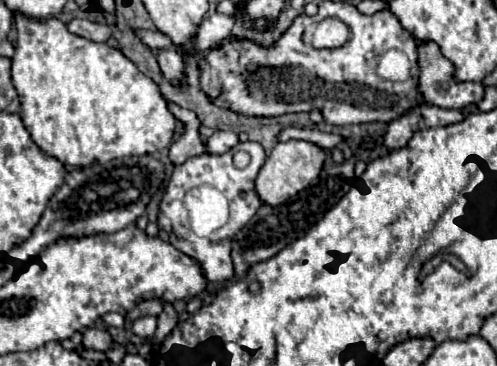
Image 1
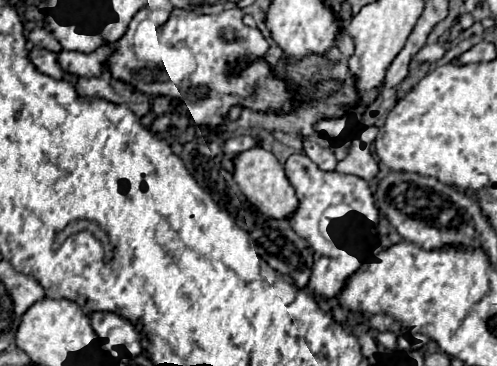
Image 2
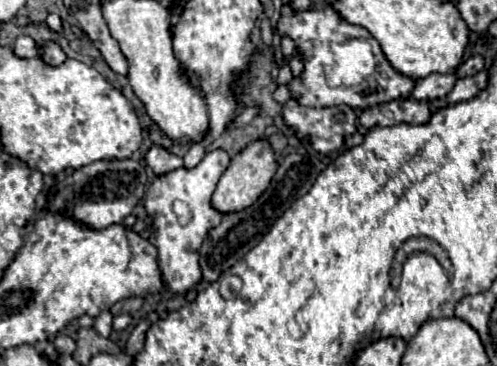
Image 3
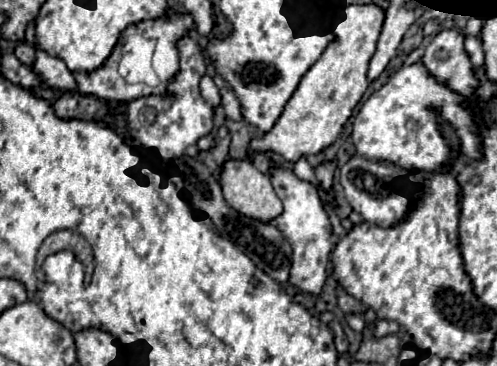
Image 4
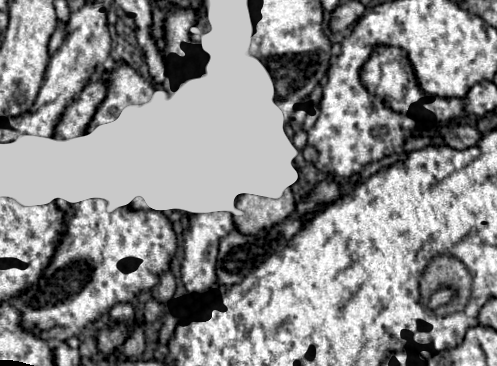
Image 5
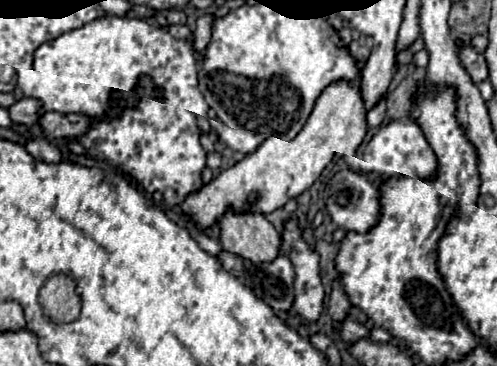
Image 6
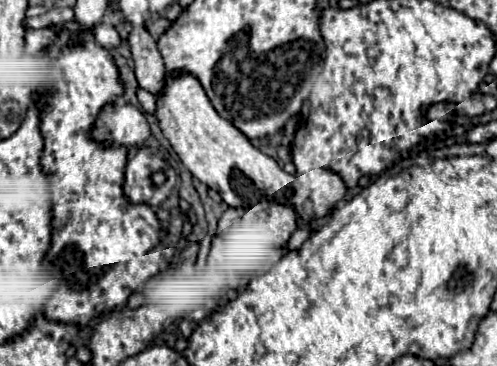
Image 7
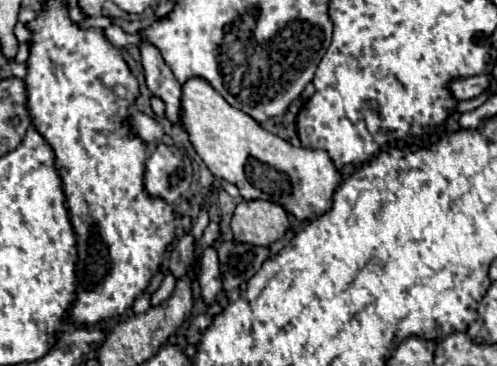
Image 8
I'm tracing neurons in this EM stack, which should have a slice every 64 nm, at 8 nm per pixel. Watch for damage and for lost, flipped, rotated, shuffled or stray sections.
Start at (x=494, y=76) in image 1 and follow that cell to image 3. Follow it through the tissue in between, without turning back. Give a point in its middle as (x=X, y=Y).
(x=473, y=65)

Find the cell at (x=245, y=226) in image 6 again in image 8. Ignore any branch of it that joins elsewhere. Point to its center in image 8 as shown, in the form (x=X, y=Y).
(x=261, y=222)

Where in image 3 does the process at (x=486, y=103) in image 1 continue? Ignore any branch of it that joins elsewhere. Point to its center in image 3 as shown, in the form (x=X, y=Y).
(x=466, y=89)

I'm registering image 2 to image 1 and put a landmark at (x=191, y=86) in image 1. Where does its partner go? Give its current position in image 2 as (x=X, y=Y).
(x=363, y=101)

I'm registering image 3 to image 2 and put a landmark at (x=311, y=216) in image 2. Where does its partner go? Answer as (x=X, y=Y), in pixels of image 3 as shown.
(x=204, y=205)

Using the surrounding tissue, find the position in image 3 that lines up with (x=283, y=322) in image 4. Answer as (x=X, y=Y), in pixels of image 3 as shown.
(x=200, y=326)

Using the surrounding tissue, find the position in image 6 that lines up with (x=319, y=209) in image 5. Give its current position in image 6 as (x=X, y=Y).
(x=191, y=228)

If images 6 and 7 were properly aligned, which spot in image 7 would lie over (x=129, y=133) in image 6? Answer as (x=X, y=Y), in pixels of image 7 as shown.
(x=370, y=124)

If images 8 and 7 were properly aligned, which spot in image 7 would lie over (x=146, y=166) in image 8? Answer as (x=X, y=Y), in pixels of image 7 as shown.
(x=132, y=165)

